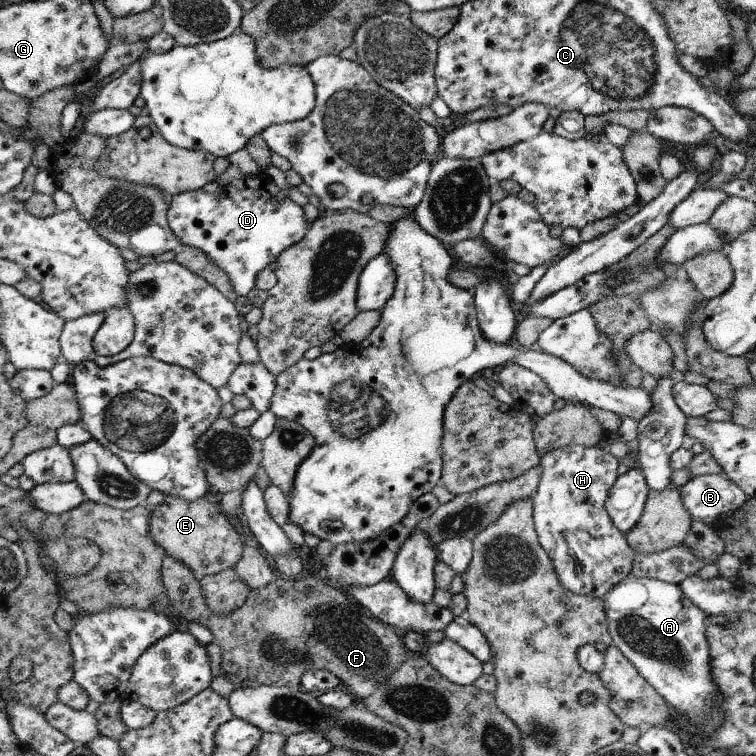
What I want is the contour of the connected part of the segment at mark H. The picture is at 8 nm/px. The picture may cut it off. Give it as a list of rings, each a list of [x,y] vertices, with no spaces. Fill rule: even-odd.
[[[565,445],[563,447],[558,447],[555,449],[550,449],[546,453],[539,456],[538,460],[541,475],[539,483],[537,484],[536,490],[530,497],[532,501],[532,520],[534,523],[534,530],[537,534],[538,544],[543,548],[544,554],[547,554],[553,569],[555,570],[556,576],[558,577],[558,582],[567,591],[577,595],[591,595],[592,597],[602,598],[613,586],[616,586],[623,578],[629,575],[632,561],[635,556],[633,548],[627,545],[625,538],[621,535],[612,525],[609,516],[605,513],[604,503],[607,499],[608,491],[611,489],[613,482],[617,479],[617,467],[618,459],[611,456],[607,450],[604,451],[602,445],[595,447],[583,447],[580,445]]]

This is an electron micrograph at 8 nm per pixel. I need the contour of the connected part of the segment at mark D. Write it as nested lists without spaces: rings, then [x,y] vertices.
[[[263,171],[239,180],[231,180],[212,194],[201,188],[168,198],[166,222],[180,245],[194,247],[221,270],[236,296],[246,296],[255,287],[257,274],[288,247],[303,239],[311,223],[305,221],[302,208],[273,184]]]

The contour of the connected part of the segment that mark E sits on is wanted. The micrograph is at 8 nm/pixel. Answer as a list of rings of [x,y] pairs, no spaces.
[[[165,495],[163,503],[151,509],[148,524],[150,537],[158,546],[161,546],[164,553],[170,555],[175,561],[181,562],[186,568],[189,568],[197,578],[216,574],[225,569],[231,569],[242,556],[244,546],[242,536],[232,522],[220,512],[213,499],[202,497],[187,503],[182,499]]]

